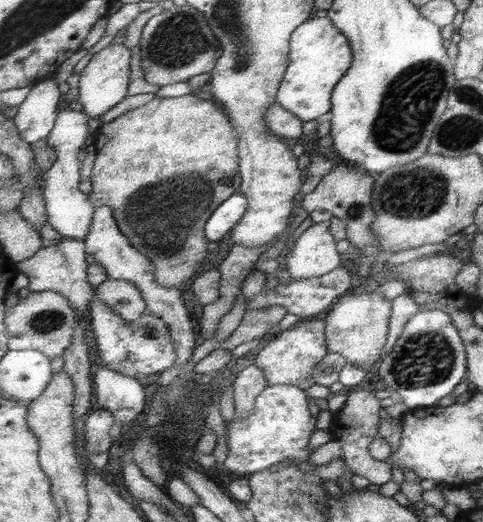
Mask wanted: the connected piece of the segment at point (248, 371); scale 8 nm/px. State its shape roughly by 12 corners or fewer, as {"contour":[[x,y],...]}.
{"contour":[[256,363],[233,382],[239,417],[255,411],[268,387],[266,371]]}

